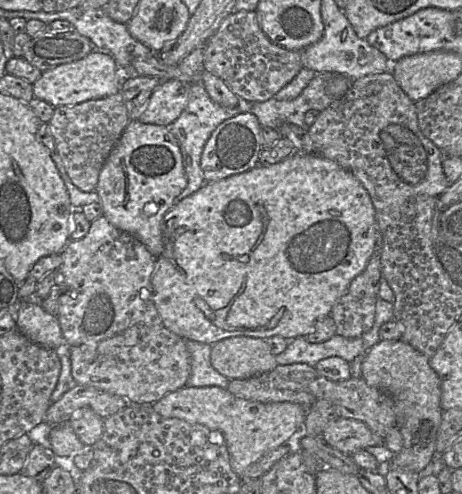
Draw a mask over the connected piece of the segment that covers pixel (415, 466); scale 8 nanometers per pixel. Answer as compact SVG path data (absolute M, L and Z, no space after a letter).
M380 340L373 345L364 356L361 367L361 377L372 387L389 394L394 401L396 427L402 435L402 449L395 454L390 462L383 462L378 471L385 476L391 470L404 470L419 473L430 463L436 454L436 435L443 409L441 408L441 382L437 373L429 365L429 358L401 340Z

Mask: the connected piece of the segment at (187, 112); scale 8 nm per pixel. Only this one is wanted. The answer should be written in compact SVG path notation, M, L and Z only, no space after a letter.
M201 83L191 84L189 86L189 92L189 101L187 106L182 111L180 116L169 125L169 131L171 131L171 133L179 142L183 166L188 181L186 188L176 197L175 204L199 190L206 182L200 166L200 161L203 148L213 131L223 121L239 113L249 112L249 104L254 103L240 100L238 105L232 108L220 106L210 98Z

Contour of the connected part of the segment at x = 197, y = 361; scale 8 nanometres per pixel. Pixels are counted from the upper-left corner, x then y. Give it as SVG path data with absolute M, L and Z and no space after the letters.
M185 340L185 343L191 356L192 367L186 386L226 388L230 380L211 364L212 345L192 340Z

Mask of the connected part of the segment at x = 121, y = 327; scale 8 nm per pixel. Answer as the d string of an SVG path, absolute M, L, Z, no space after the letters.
M101 215L90 223L90 229L82 239L70 240L61 254L55 293L59 302L58 322L67 347L98 344L134 325L163 325L154 303L151 283L156 258L138 238L116 228Z

